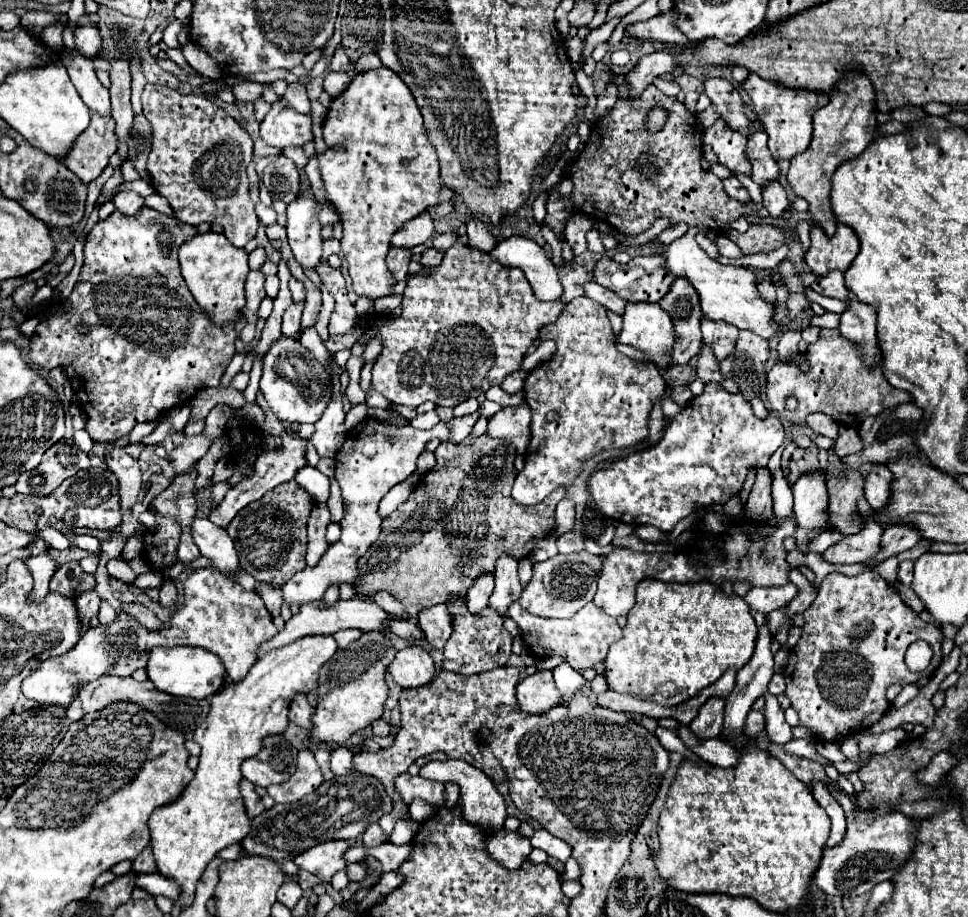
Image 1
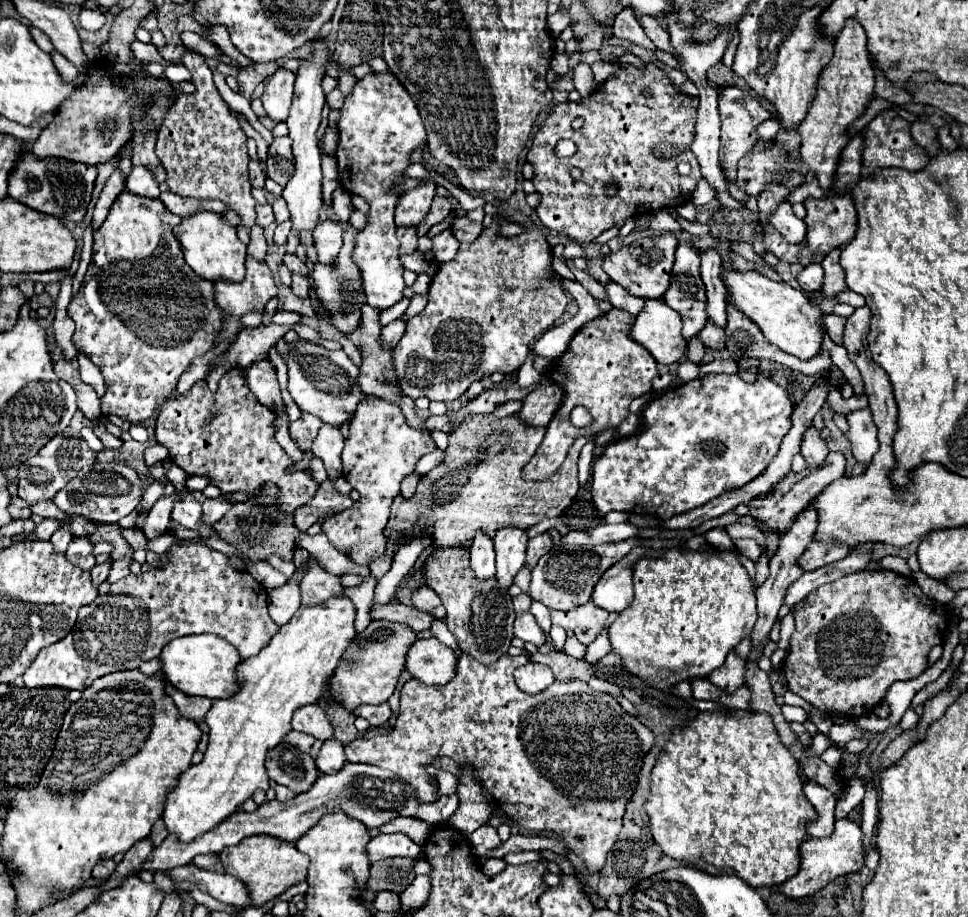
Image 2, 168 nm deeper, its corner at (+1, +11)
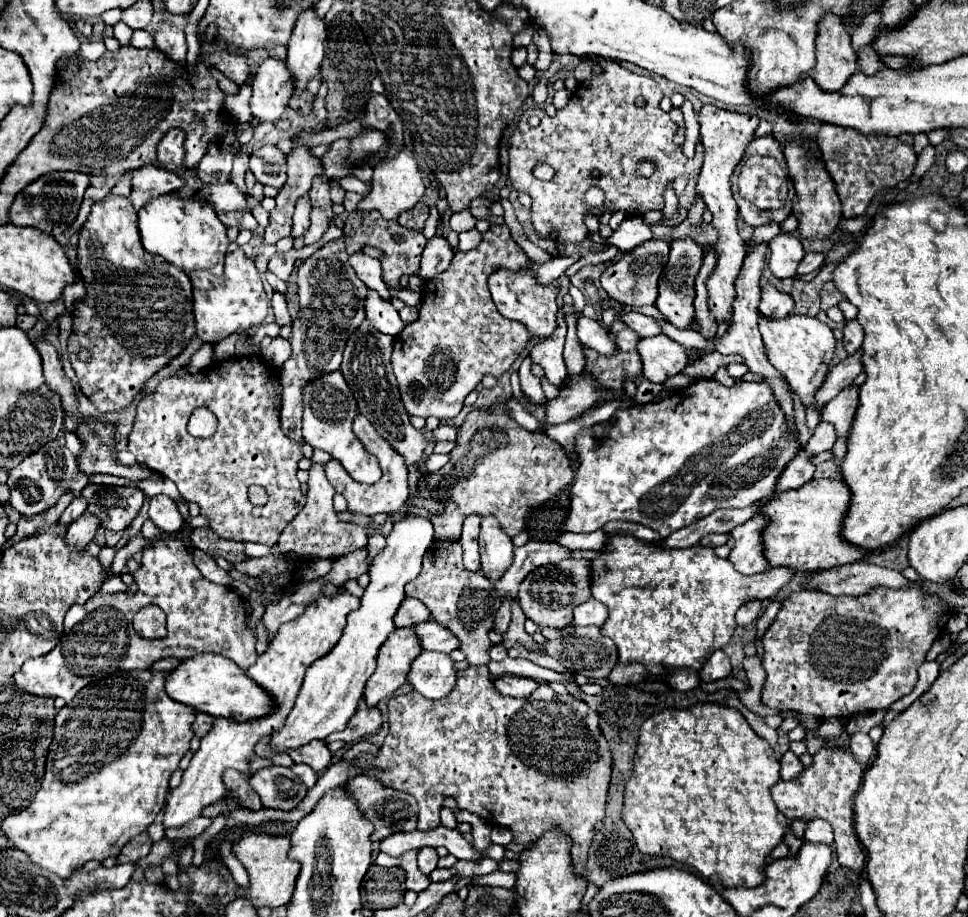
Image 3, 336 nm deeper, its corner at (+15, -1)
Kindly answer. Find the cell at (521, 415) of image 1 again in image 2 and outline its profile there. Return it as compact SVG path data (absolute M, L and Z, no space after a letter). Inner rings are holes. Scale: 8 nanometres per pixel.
M556 384L542 386L524 398L524 406L518 416L532 426L550 424L554 412L558 412L558 404L562 404L562 388Z

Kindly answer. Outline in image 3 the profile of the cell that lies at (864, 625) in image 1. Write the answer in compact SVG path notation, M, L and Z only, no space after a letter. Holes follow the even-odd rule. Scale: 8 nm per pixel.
M878 588L856 598L816 590L792 592L762 636L762 664L768 674L762 702L818 720L884 710L914 690L918 666L948 618L942 600L918 588Z

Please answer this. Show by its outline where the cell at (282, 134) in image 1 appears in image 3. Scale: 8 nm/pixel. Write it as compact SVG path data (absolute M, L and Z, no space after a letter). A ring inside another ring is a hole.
M268 58L264 64L260 64L260 68L252 80L250 108L252 108L254 118L260 122L278 122L284 108L288 106L290 96L292 96L292 76L288 76L288 68L284 68L284 62Z

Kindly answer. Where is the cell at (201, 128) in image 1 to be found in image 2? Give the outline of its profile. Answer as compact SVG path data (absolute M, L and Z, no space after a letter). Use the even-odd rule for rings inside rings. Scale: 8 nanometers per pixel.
M186 50L182 54L182 62L192 72L196 92L180 94L166 110L166 120L156 140L156 154L168 172L166 182L178 196L218 198L226 202L234 212L240 214L242 224L250 228L256 222L256 200L250 194L252 186L248 180L248 138L216 90L212 70L208 64L204 64L204 56Z

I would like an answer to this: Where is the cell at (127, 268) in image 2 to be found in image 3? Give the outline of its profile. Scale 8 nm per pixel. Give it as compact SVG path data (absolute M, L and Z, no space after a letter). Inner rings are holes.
M106 196L92 206L92 212L82 226L78 240L78 268L86 286L86 296L76 304L72 314L72 332L68 338L68 358L78 376L80 390L96 406L98 412L122 412L132 400L144 392L146 382L166 368L196 334L192 314L192 282L186 272L172 268L166 260L160 260L144 250L138 230L138 212L128 198ZM78 348L88 348L92 360L88 364L76 358Z

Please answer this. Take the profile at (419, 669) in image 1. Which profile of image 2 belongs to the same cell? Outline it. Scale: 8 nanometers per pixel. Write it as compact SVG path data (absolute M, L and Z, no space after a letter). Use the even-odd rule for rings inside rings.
M438 638L418 640L408 650L406 670L424 684L442 686L454 678L458 656Z

